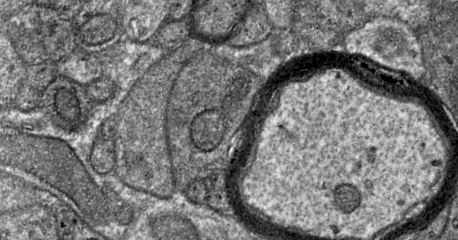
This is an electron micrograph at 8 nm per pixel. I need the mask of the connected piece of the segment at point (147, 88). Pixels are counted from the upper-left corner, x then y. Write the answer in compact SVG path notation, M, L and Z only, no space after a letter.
M188 38L179 48L169 52L136 82L116 115L114 141L114 173L128 186L159 197L175 191L174 176L166 132L166 108L177 76L183 66L197 53L206 49L197 40Z

